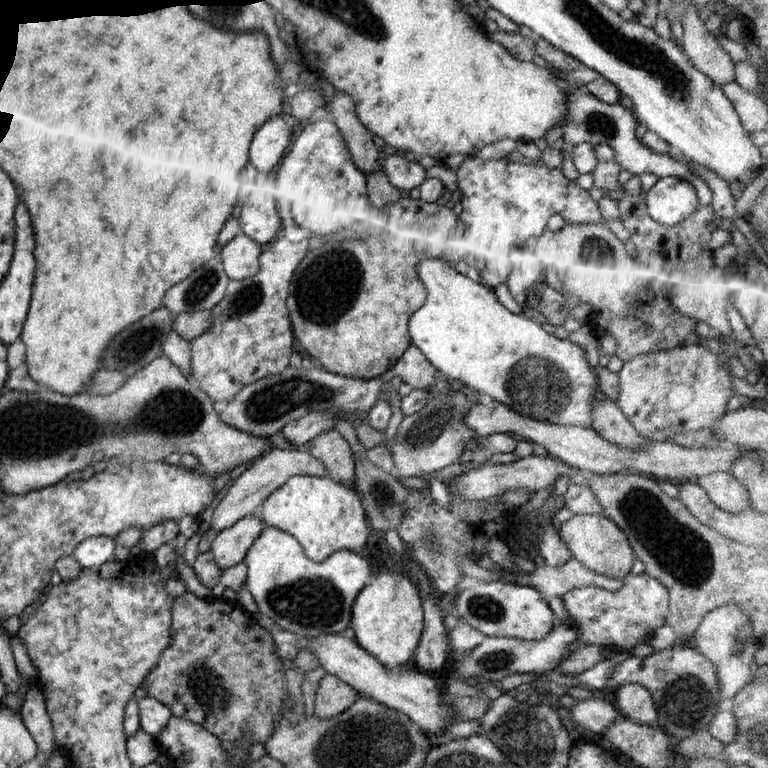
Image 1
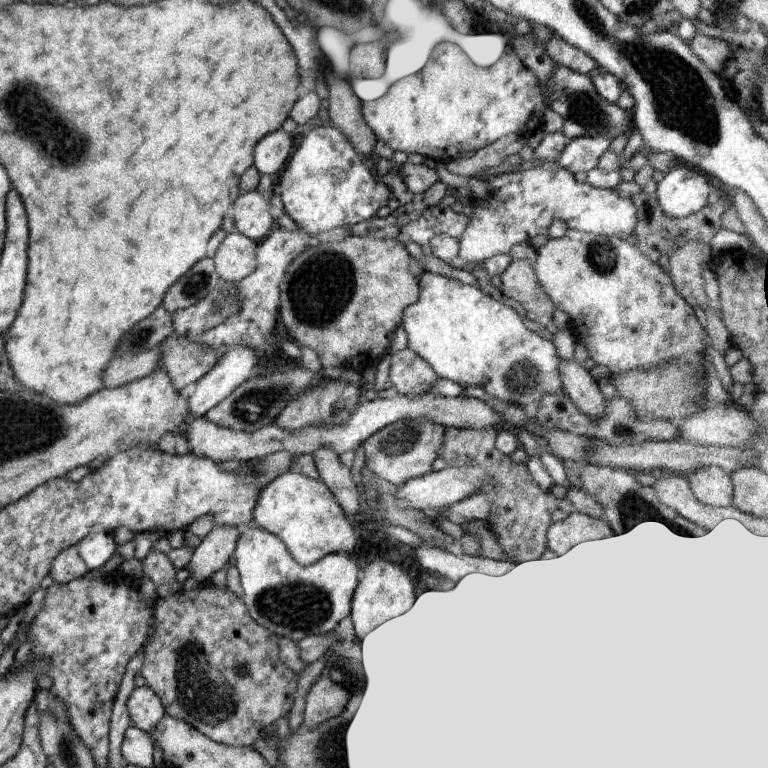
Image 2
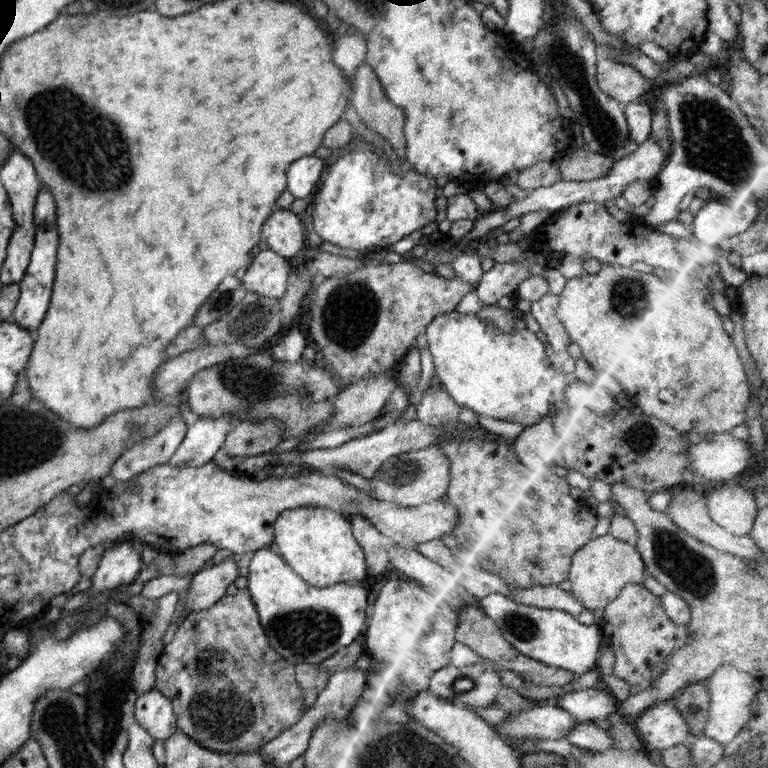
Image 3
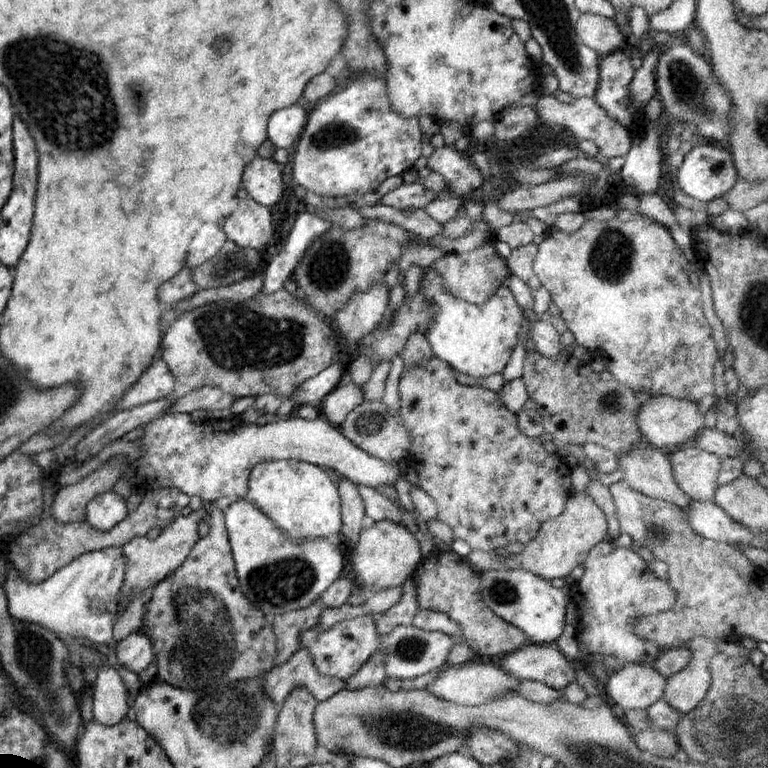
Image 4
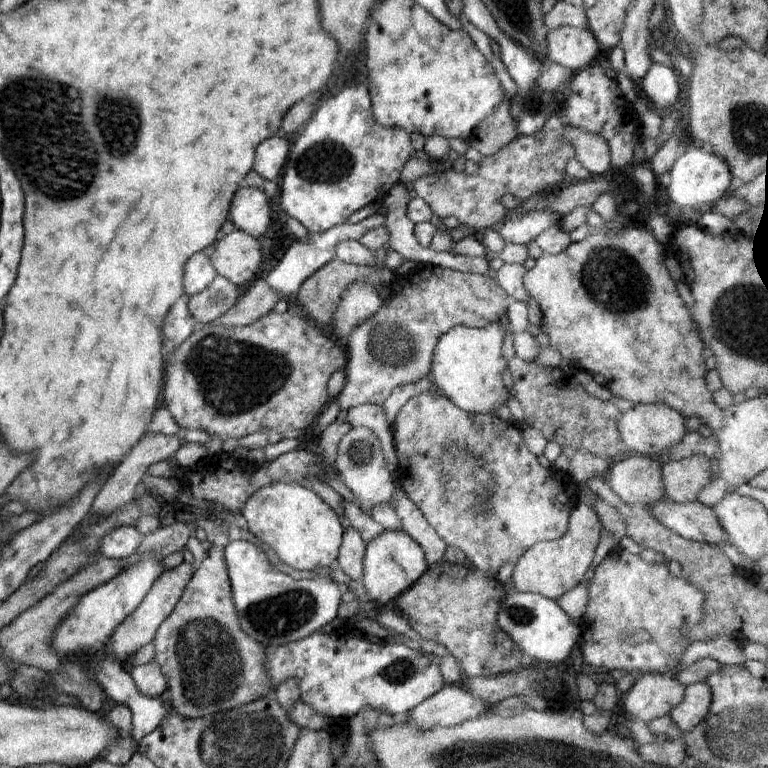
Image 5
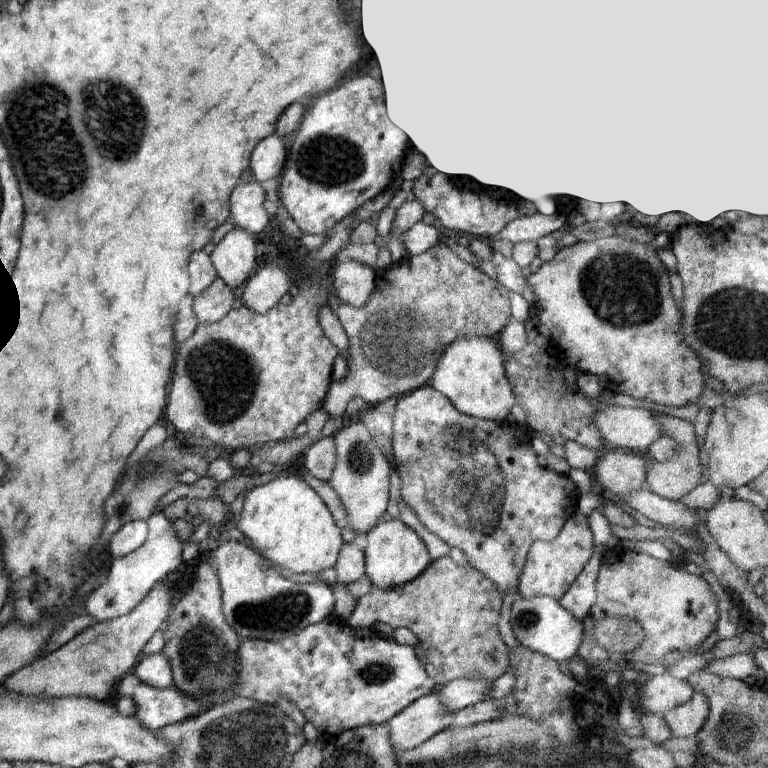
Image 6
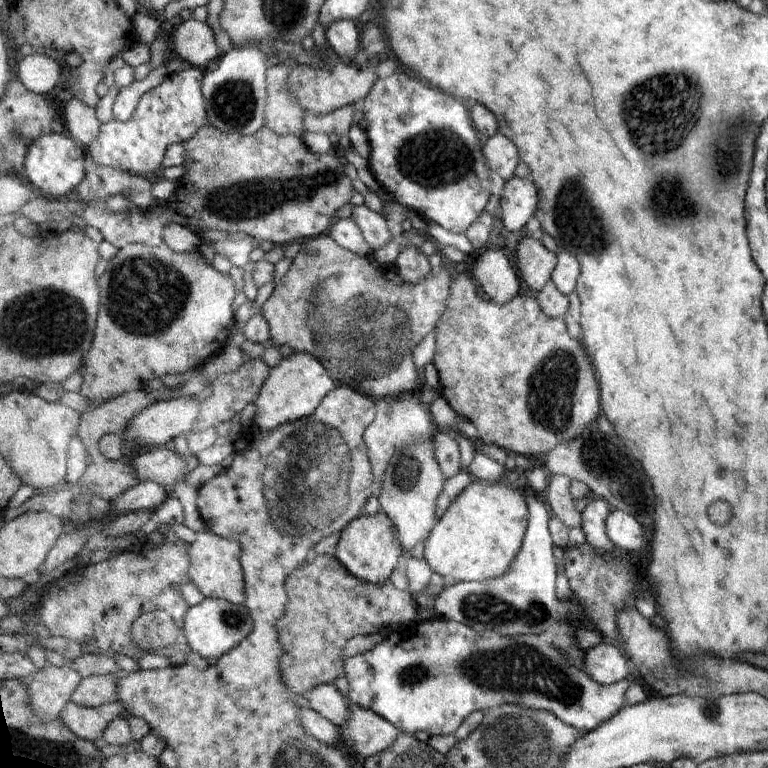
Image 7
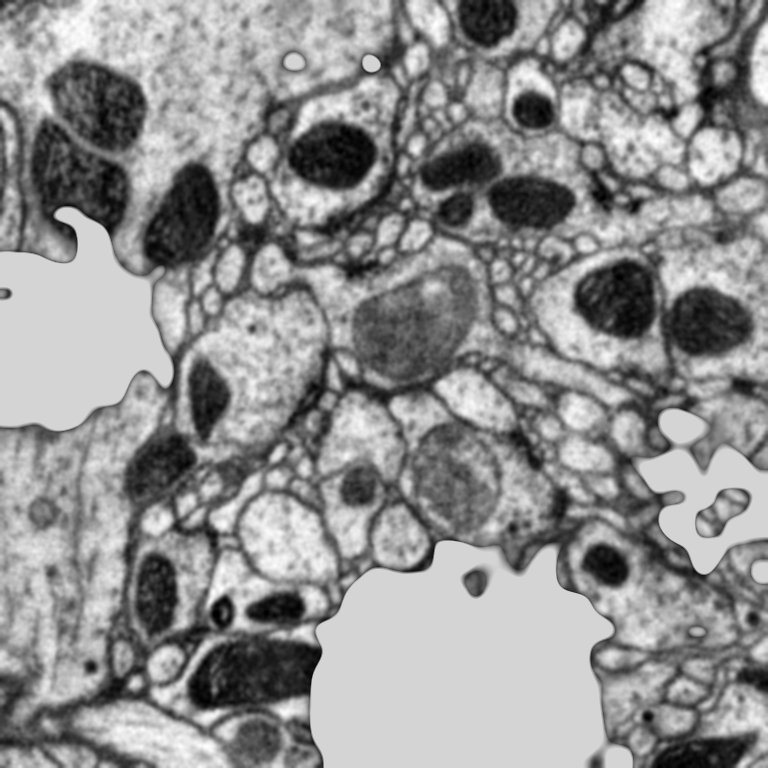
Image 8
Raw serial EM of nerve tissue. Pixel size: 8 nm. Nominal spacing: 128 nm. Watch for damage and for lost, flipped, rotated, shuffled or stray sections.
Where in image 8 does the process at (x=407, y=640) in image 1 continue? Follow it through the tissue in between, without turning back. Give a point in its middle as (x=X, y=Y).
(x=399, y=542)

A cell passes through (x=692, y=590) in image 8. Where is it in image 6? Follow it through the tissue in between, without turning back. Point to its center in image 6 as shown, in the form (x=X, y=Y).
(x=678, y=610)

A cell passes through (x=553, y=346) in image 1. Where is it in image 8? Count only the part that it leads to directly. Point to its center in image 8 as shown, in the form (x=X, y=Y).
(x=470, y=395)

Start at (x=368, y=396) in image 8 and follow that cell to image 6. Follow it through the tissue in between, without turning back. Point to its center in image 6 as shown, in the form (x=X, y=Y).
(x=379, y=419)

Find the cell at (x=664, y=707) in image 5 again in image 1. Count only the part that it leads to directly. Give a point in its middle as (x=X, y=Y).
(x=635, y=701)

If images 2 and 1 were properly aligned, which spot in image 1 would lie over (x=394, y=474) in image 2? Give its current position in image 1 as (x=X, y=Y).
(x=401, y=475)

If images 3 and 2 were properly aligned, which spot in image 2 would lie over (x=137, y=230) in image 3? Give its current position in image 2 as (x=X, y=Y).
(x=105, y=216)

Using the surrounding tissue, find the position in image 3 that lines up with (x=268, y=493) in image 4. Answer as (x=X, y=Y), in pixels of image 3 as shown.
(x=289, y=544)

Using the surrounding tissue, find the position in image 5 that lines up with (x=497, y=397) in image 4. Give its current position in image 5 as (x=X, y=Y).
(x=494, y=416)

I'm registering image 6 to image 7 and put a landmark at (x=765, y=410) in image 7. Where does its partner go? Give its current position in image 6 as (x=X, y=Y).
(x=2, y=410)

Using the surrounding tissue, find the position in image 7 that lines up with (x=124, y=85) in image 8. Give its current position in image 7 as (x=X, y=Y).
(x=643, y=85)

